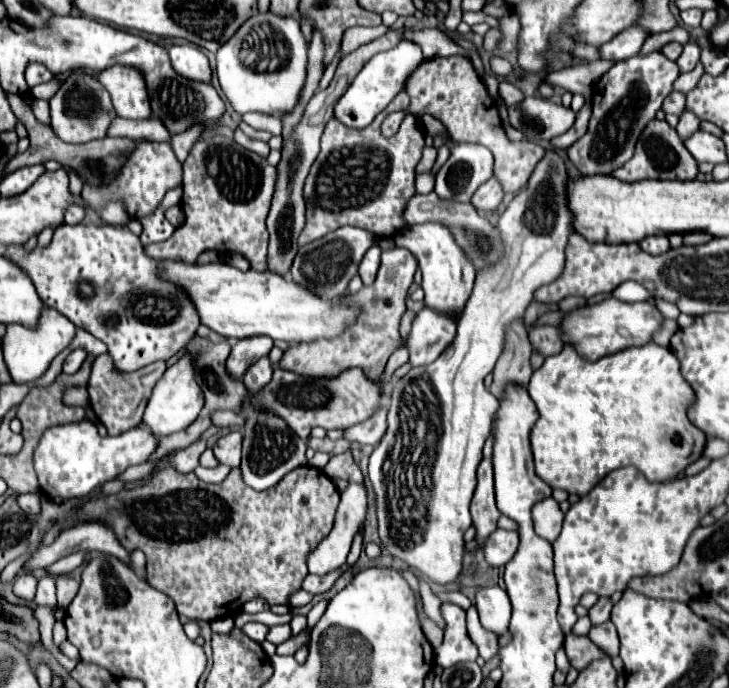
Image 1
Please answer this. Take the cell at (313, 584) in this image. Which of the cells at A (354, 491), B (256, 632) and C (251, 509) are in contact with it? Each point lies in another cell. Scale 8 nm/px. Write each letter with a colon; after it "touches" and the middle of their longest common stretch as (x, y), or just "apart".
A: touches (327, 572)
B: apart
C: touches (303, 580)

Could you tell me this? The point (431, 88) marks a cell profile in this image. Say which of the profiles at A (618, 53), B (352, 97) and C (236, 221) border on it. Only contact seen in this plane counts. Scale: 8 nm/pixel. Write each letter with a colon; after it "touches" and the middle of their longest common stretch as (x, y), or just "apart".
A: apart
B: touches (411, 72)
C: apart

